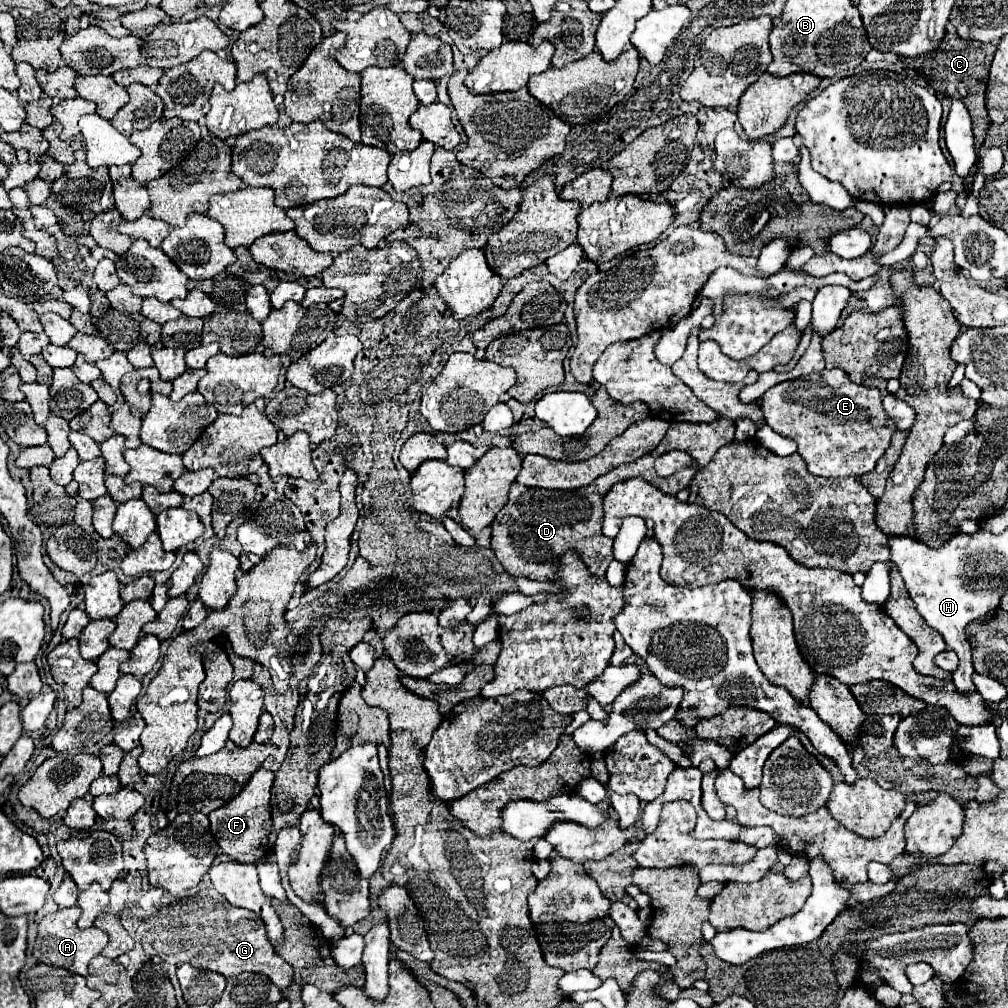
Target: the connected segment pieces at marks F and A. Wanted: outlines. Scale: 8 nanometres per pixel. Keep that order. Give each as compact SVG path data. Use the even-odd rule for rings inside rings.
M258 768L248 780L248 786L242 788L242 792L236 798L232 798L228 804L208 814L210 828L218 846L236 862L246 862L246 864L258 862L268 850L268 836L272 832L272 816L270 816L272 780L274 780L272 770Z
M70 906L70 908L60 908L54 914L46 914L40 920L36 942L34 942L34 958L38 962L56 968L66 968L80 976L88 976L88 964L94 956L98 956L104 950L104 946L108 944L108 934L98 930L96 926L80 930L76 926L78 916L80 916L78 906Z

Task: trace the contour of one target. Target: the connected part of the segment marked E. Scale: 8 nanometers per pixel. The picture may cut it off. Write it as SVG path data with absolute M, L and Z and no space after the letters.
M838 368L780 382L764 392L760 406L770 428L798 442L798 454L814 476L846 478L872 472L894 434L894 422L882 408L882 394L854 384Z

